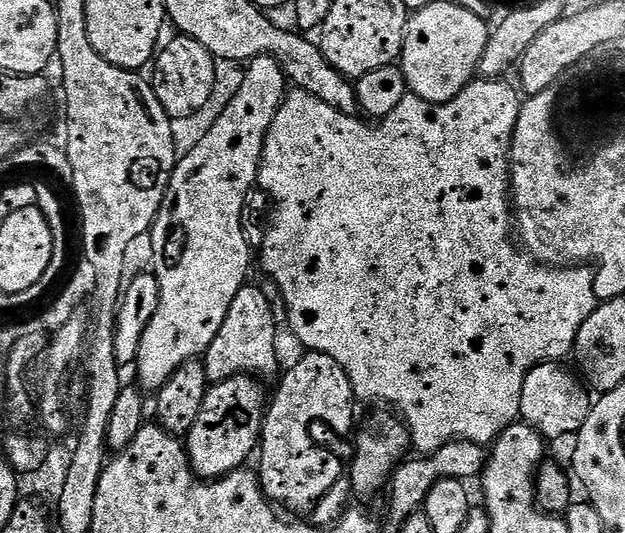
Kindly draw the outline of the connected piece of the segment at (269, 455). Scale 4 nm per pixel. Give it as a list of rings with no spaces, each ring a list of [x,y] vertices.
[[[308,351],[288,372],[286,371],[279,376],[280,388],[277,389],[276,396],[273,399],[271,396],[270,402],[267,404],[264,412],[264,428],[260,430],[258,444],[260,490],[273,505],[279,505],[281,508],[284,506],[288,511],[308,511],[319,499],[326,498],[328,490],[340,479],[339,457],[334,452],[319,447],[312,440],[312,426],[315,423],[325,423],[334,434],[350,434],[349,436],[351,436],[353,434],[352,418],[356,415],[358,400],[355,393],[352,392],[350,377],[346,377],[342,365],[338,365],[338,361],[334,361],[334,357],[326,357],[317,351]]]

